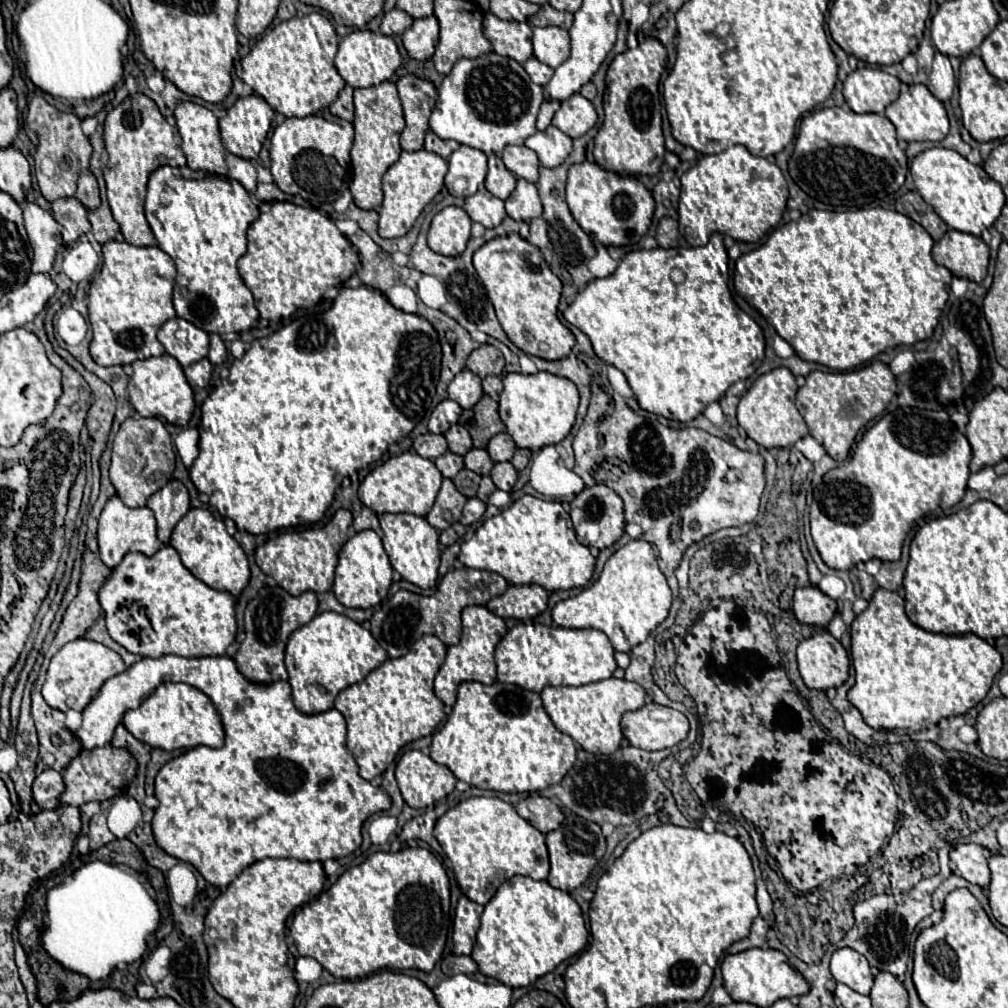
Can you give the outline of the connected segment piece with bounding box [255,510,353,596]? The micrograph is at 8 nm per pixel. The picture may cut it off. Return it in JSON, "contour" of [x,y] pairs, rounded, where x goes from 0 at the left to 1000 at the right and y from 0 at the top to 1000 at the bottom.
{"contour":[[[334,506],[328,516],[318,524],[303,524],[303,526],[287,526],[279,528],[273,534],[267,534],[253,546],[255,562],[269,571],[279,583],[287,589],[297,591],[299,587],[311,585],[314,589],[326,587],[330,581],[330,567],[334,562],[334,548],[346,534],[346,522],[350,520],[350,512],[346,506]]]}

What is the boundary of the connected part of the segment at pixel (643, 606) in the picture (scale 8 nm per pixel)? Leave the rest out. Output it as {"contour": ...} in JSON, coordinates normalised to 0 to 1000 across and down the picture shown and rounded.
{"contour":[[[626,536],[616,542],[602,558],[596,571],[572,591],[553,597],[549,603],[549,617],[559,623],[592,623],[598,625],[608,643],[614,647],[626,647],[632,639],[650,625],[664,609],[666,583],[660,569],[654,565],[652,552],[644,538]]]}

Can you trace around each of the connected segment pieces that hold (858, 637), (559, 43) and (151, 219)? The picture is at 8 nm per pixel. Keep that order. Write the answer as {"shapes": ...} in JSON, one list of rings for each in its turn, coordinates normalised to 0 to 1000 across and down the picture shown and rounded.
{"shapes":[[[[870,583],[862,601],[848,611],[844,619],[844,653],[848,663],[848,679],[840,687],[840,694],[854,706],[856,714],[868,724],[884,724],[890,728],[904,728],[918,722],[918,718],[930,718],[934,712],[959,708],[961,702],[971,698],[987,669],[993,665],[993,649],[967,629],[928,629],[908,621],[896,603],[896,593],[890,587]]],[[[553,26],[529,28],[529,54],[539,63],[553,67],[564,58],[564,32]]],[[[160,165],[150,171],[144,194],[144,214],[156,236],[156,244],[166,250],[176,264],[176,276],[172,284],[172,302],[178,315],[201,325],[207,331],[241,329],[255,321],[257,310],[251,300],[251,292],[241,282],[235,270],[235,258],[245,250],[245,226],[255,218],[257,206],[249,192],[235,181],[219,175],[191,171],[189,167]]]]}

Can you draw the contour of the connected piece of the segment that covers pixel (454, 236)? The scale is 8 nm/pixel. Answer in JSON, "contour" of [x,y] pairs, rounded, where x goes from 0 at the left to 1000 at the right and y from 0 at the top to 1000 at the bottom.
{"contour":[[[443,204],[432,212],[426,226],[426,246],[439,254],[453,254],[467,236],[467,216],[455,204]]]}

